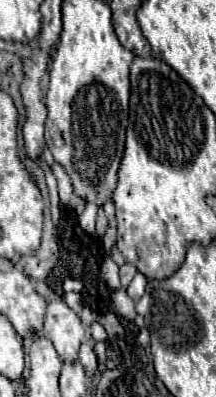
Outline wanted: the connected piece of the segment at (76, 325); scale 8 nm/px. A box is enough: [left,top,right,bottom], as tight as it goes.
[44,300,86,362]

